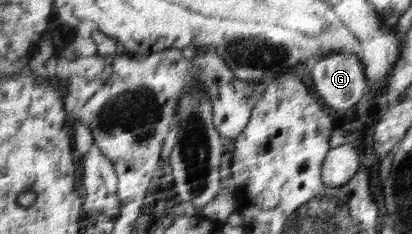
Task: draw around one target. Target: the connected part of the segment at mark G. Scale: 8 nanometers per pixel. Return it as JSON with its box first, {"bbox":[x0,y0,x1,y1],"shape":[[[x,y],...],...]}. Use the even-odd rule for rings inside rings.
{"bbox":[311,52,368,111],"shape":[[[332,52],[311,70],[315,92],[334,111],[354,108],[367,88],[368,74],[356,52]]]}

